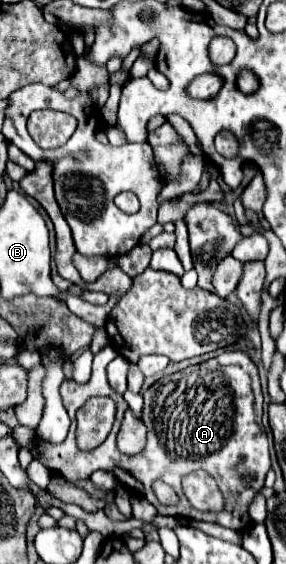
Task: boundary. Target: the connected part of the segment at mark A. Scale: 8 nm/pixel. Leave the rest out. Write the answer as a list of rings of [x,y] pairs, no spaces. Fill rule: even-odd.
[[[108,345],[100,353],[96,353],[92,365],[92,377],[88,383],[80,385],[72,379],[66,379],[62,383],[60,395],[72,419],[70,433],[59,445],[33,440],[26,446],[33,457],[50,471],[56,471],[62,477],[66,477],[68,481],[88,479],[94,471],[112,473],[116,479],[122,481],[122,471],[126,471],[140,483],[142,487],[140,493],[158,509],[160,515],[174,515],[174,517],[184,517],[182,499],[176,505],[162,505],[154,497],[152,481],[162,479],[178,493],[178,481],[182,479],[184,473],[190,473],[194,469],[204,469],[216,479],[226,499],[226,511],[218,515],[218,523],[234,531],[242,531],[244,527],[248,527],[246,521],[248,507],[264,487],[264,477],[270,469],[268,437],[260,423],[260,407],[258,407],[262,391],[260,391],[258,369],[252,363],[252,359],[242,351],[222,353],[200,365],[188,367],[186,371],[164,375],[160,381],[148,387],[144,391],[144,409],[142,409],[142,421],[148,427],[148,445],[140,455],[134,457],[126,457],[116,447],[116,435],[120,431],[120,423],[124,419],[128,405],[124,397],[116,393],[108,383],[106,367],[110,361],[112,361],[112,347]],[[94,395],[110,395],[116,401],[118,405],[116,423],[114,429],[110,431],[110,437],[104,441],[104,445],[92,451],[80,451],[76,445],[76,411]],[[246,473],[256,475],[252,487],[246,487],[240,481],[240,475]]]

